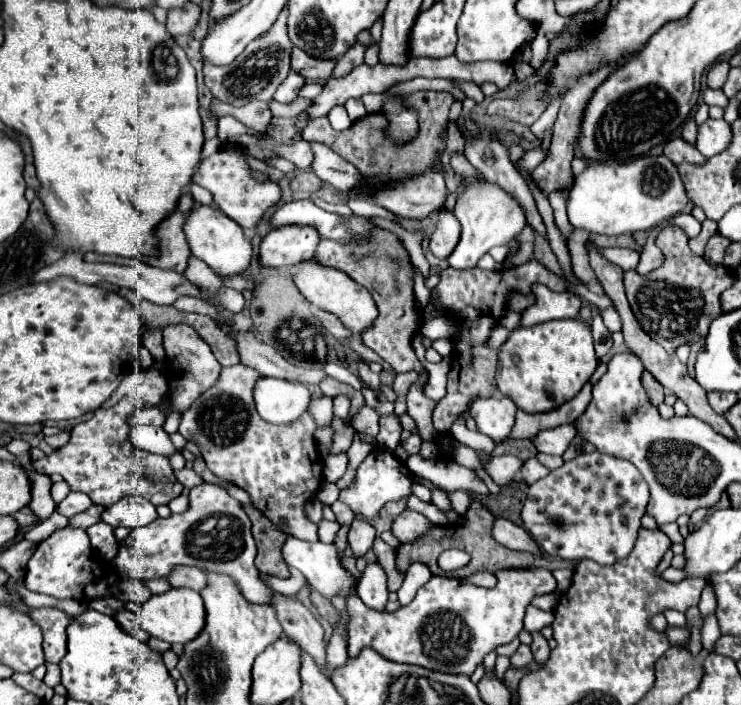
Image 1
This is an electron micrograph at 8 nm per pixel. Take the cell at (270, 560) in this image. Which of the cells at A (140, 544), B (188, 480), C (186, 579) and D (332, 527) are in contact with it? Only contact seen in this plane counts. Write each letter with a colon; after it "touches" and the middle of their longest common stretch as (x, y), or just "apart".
A: touches (252, 535)
B: apart
C: apart
D: apart

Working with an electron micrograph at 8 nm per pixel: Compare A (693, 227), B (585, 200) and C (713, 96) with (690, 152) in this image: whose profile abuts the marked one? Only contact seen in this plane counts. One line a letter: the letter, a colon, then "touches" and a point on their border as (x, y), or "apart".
A: apart
B: touches (669, 159)
C: apart

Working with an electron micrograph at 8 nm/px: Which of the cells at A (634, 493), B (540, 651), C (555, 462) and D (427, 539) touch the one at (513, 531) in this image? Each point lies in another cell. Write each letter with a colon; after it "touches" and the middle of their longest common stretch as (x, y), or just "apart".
A: touches (531, 537)
B: apart
C: apart
D: touches (506, 546)

